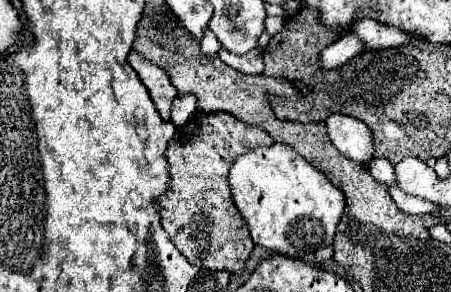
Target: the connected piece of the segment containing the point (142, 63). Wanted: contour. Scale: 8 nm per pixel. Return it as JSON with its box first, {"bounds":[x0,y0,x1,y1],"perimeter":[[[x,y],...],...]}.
{"bounds":[127,51,177,119],"perimeter":[[[131,51],[127,57],[129,65],[137,71],[139,79],[143,81],[143,85],[147,87],[159,115],[163,119],[169,119],[169,109],[173,99],[177,97],[177,89],[171,85],[169,75],[165,71],[161,71],[161,67],[157,67],[155,63],[151,63],[149,59],[141,57],[141,53]]]}

